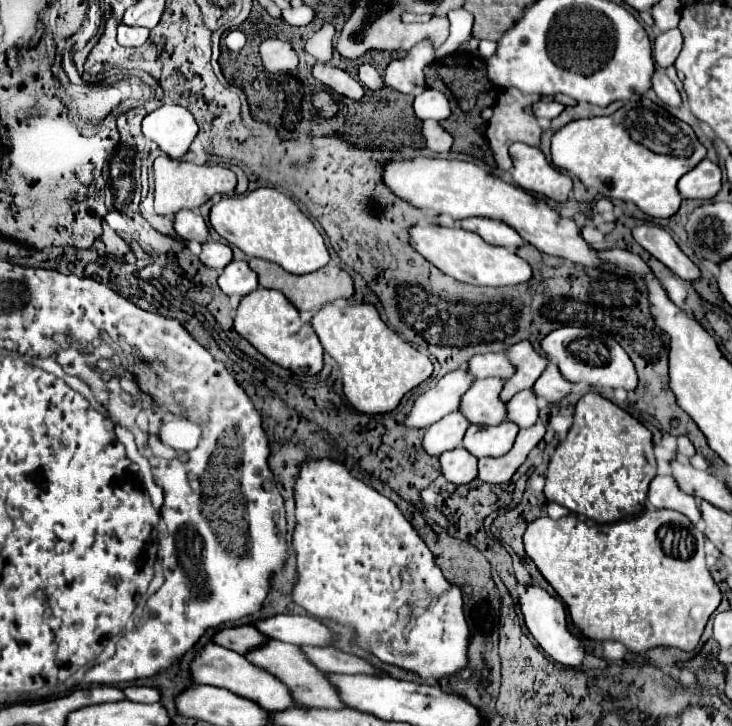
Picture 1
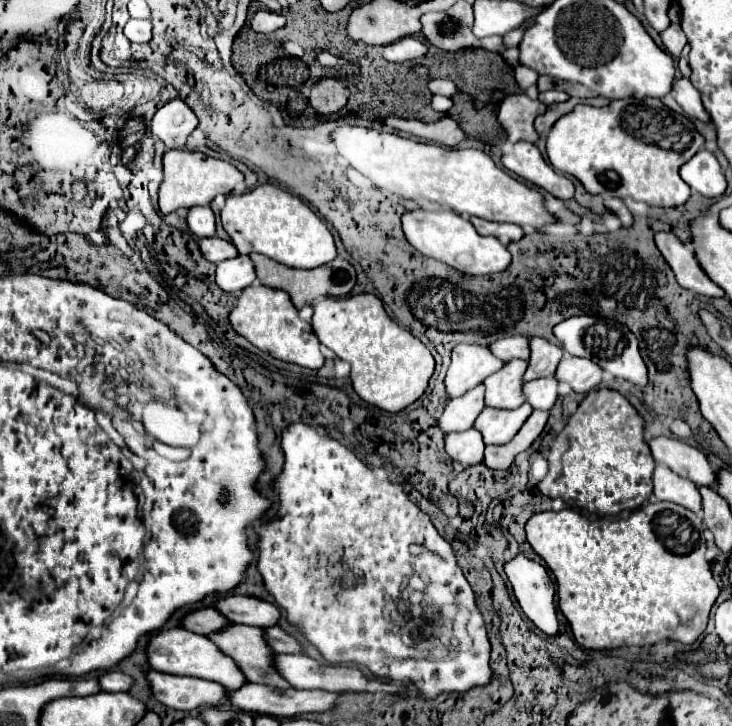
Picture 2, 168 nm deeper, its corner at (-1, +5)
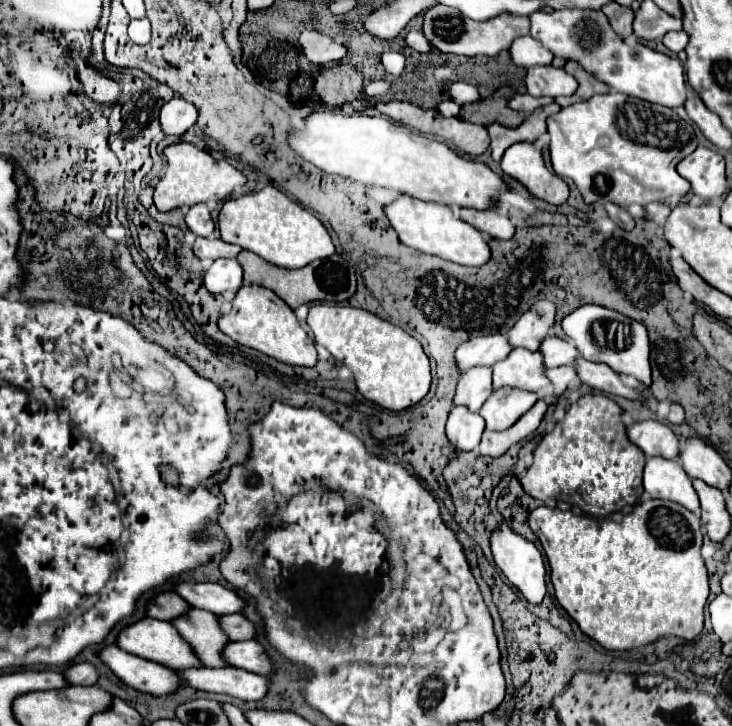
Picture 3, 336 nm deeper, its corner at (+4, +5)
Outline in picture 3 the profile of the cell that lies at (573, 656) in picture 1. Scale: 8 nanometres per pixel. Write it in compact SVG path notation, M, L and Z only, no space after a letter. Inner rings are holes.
M502 524L490 538L492 542L492 556L496 566L502 570L502 574L520 590L520 594L530 602L530 604L540 604L546 596L546 568L540 550L522 538L520 534L512 532L506 524Z

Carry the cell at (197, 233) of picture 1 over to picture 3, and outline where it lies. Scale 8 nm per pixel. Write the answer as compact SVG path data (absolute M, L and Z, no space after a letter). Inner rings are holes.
M206 204L190 206L190 210L186 212L186 224L196 236L210 236L214 232L214 222Z

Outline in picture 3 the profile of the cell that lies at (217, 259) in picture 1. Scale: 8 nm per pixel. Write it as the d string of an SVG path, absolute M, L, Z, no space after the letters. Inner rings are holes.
M196 238L194 242L194 254L202 262L214 262L218 258L236 258L242 248L234 244L226 244L224 240L212 240L212 238Z

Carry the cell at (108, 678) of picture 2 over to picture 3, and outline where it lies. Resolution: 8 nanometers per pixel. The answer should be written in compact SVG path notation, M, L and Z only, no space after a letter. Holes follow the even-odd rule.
M88 662L72 664L72 666L64 672L64 676L66 676L66 680L72 682L74 686L94 686L94 684L98 684L98 678L100 678L98 670L96 670L92 664L88 664Z

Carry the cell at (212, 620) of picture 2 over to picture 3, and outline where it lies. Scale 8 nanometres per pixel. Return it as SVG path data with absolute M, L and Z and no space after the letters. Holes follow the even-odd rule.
M166 592L154 598L154 602L148 606L148 616L164 620L164 622L172 622L184 616L188 610L190 610L190 604L186 600L182 600L178 594Z

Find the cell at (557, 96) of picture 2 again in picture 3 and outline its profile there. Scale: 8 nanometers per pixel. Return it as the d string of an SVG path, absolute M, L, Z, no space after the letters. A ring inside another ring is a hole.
M534 66L526 74L526 88L530 96L570 96L576 90L576 82L562 68Z

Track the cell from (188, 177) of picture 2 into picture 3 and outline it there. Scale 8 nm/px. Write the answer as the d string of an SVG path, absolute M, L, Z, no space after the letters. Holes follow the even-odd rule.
M180 142L172 144L164 150L166 160L168 160L168 170L160 178L154 190L154 204L160 212L168 212L172 208L184 208L200 202L210 202L210 200L226 200L236 188L246 184L246 176L236 170L232 164L226 160L214 160L208 152L198 150L192 144Z

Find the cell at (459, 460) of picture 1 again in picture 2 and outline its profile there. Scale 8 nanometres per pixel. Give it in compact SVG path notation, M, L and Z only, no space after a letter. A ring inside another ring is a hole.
M475 428L465 432L451 432L445 436L447 454L465 466L483 462L483 448L483 436Z

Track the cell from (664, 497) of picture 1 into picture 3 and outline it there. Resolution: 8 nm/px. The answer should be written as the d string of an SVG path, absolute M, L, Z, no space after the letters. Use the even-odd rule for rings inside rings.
M648 458L644 468L644 490L650 498L678 502L690 512L698 512L698 494L678 460Z

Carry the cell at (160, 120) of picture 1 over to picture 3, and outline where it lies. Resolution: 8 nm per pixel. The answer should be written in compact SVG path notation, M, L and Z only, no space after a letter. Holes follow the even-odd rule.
M172 98L160 110L160 126L166 136L182 136L198 118L194 104L184 98Z

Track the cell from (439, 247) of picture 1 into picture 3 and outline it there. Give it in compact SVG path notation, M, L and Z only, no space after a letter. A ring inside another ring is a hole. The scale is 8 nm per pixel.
M400 196L384 210L392 228L398 232L400 242L418 252L432 254L462 266L484 266L490 260L490 246L482 238L482 234L474 226L466 224L462 218L454 216L454 212L448 206L422 202L412 196Z

